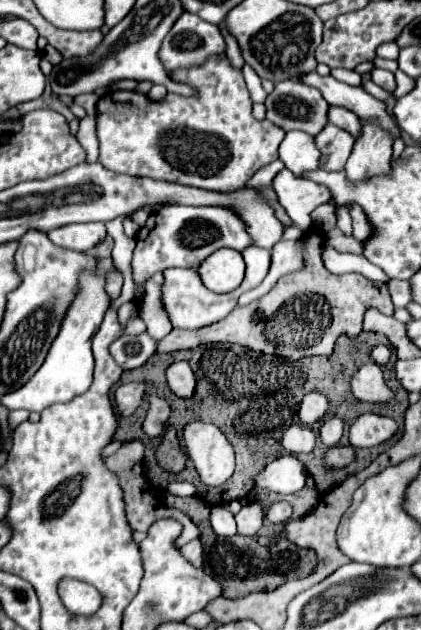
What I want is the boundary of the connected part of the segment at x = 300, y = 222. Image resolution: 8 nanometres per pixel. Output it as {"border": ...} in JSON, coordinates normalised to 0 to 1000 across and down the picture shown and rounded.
{"border":[[[670,268],[651,281],[646,297],[660,310],[660,322],[696,351],[694,359],[677,363],[672,381],[713,379],[736,360],[736,338],[784,316],[784,303],[774,297],[732,284],[713,284],[684,268]]]}

